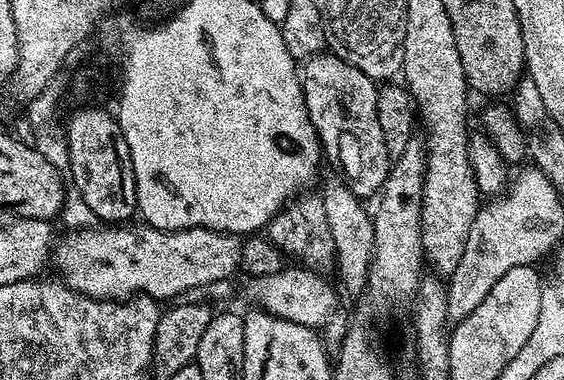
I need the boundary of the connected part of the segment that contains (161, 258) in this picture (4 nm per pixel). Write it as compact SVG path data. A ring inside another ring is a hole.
M103 224L98 228L72 229L60 242L58 239L53 250L53 262L63 269L66 285L86 298L96 298L98 302L118 302L136 296L162 300L175 298L198 286L210 287L212 282L230 279L230 274L239 270L241 242L234 234L206 230L200 226L192 230L158 230L146 224L131 225L135 224Z

